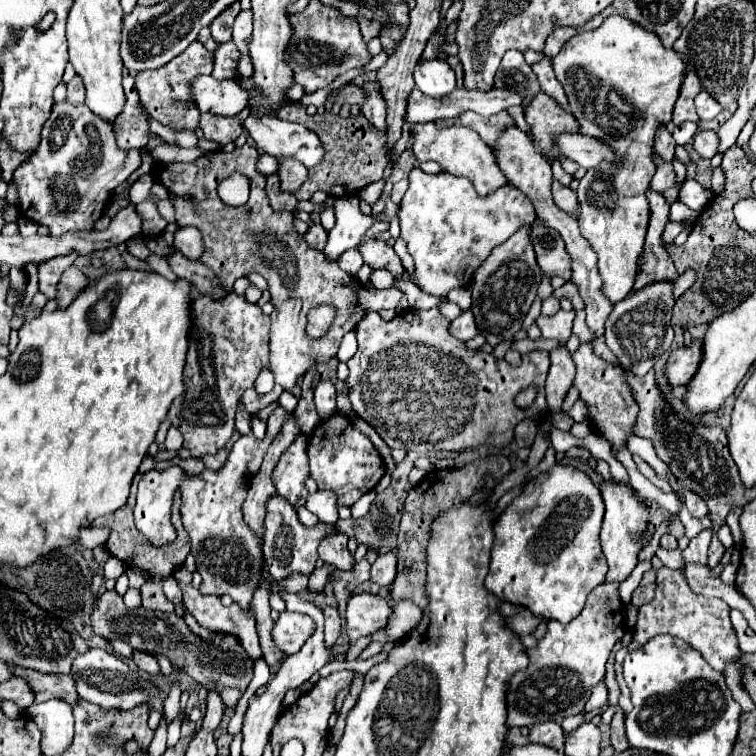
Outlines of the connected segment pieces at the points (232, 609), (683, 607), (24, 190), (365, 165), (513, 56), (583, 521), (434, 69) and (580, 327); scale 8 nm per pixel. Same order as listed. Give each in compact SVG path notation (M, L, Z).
M180 567L174 571L174 577L178 579L178 583L182 585L184 593L186 593L186 599L184 599L184 607L196 617L196 621L206 627L206 629L212 629L212 631L224 631L224 633L234 633L240 643L244 645L244 649L248 651L248 655L256 661L258 657L262 657L262 651L260 651L260 645L258 645L258 633L256 633L256 619L254 619L254 607L248 605L246 611L242 611L242 607L238 603L232 603L230 607L224 607L220 603L220 597L216 595L202 595L198 589L194 589L190 585L192 581L192 575L186 571L186 567Z
M660 567L656 569L656 591L654 591L654 599L650 603L644 603L638 609L638 621L636 621L636 633L630 641L630 645L622 647L616 653L616 679L618 685L622 689L620 695L620 707L624 709L624 713L632 711L632 701L630 701L630 689L626 687L624 675L622 675L622 661L626 657L626 653L634 651L636 647L644 645L648 639L652 639L652 635L660 635L660 633L668 633L668 635L676 635L680 639L684 639L686 643L690 643L694 649L698 649L704 659L716 669L716 671L724 671L728 663L732 661L740 661L740 657L744 655L742 649L738 647L738 637L736 631L732 627L730 621L730 607L722 601L722 599L708 599L704 595L698 595L690 589L690 585L686 583L686 579L680 575L680 571L668 569L668 567Z
M62 101L52 107L50 119L44 123L38 151L14 171L14 185L20 195L18 209L26 219L48 227L50 237L58 237L68 231L92 231L94 223L104 215L108 201L114 197L114 189L122 185L140 167L140 163L142 149L122 151L116 145L112 123L88 111L86 105L70 105L68 101Z
M300 103L284 105L280 115L286 121L298 121L298 123L306 125L308 129L316 131L324 143L324 149L326 149L324 163L320 163L320 167L312 167L308 171L308 179L300 187L300 193L296 193L296 197L300 201L308 201L314 191L324 191L332 197L354 195L362 187L366 187L368 183L382 179L382 171L388 165L386 133L376 131L376 127L372 127L372 123L368 123L364 115L358 115L354 119L352 117L342 119L338 115L332 115L330 111L308 115L306 107Z
M516 49L508 51L502 57L500 69L496 71L496 77L494 77L494 87L516 91L518 95L522 95L524 105L532 103L532 99L540 93L540 83L532 67L524 61L522 51L516 51Z
M556 463L530 481L498 517L486 589L546 619L572 621L582 611L586 595L604 581L608 571L600 549L602 519L600 489L576 467Z
M444 59L418 63L414 69L416 87L428 97L448 97L456 89L456 75Z
M578 311L576 313L576 323L574 323L574 333L578 335L578 339L584 343L584 341L590 341L590 337L592 337L592 333L590 333L590 329L586 327L586 323L584 323L584 311Z

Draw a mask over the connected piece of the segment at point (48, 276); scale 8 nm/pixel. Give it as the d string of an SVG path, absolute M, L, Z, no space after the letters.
M76 251L68 253L68 255L58 255L58 257L52 257L44 263L40 263L38 267L38 279L40 279L40 291L48 297L48 299L54 299L56 295L56 285L60 281L60 275L74 263L76 259Z

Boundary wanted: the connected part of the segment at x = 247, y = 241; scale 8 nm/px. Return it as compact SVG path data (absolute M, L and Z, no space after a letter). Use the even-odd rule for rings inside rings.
M246 143L234 153L214 151L192 163L154 163L154 175L168 191L176 193L176 223L192 225L202 233L204 253L200 261L216 273L224 289L232 291L238 271L242 271L242 275L258 273L268 281L270 301L274 305L270 315L270 371L274 373L274 381L290 391L314 361L326 363L330 357L336 357L342 337L352 331L368 311L396 309L404 293L398 287L368 293L364 291L364 285L356 277L344 273L336 261L330 261L322 251L308 247L292 227L294 215L270 207L266 197L268 175L256 169L258 157L256 147ZM232 173L242 173L250 181L250 199L240 207L226 205L218 197L218 185ZM180 195L190 195L190 199L180 201ZM320 305L334 307L336 317L326 335L316 339L306 333L306 325L308 311Z

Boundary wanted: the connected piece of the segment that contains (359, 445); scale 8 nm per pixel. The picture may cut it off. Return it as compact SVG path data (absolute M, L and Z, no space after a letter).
M336 415L330 421L318 425L310 435L308 445L310 457L310 477L316 481L318 489L334 491L338 497L338 505L354 505L364 493L374 489L374 485L384 475L384 461L380 453L374 449L370 439L356 431L344 415Z

